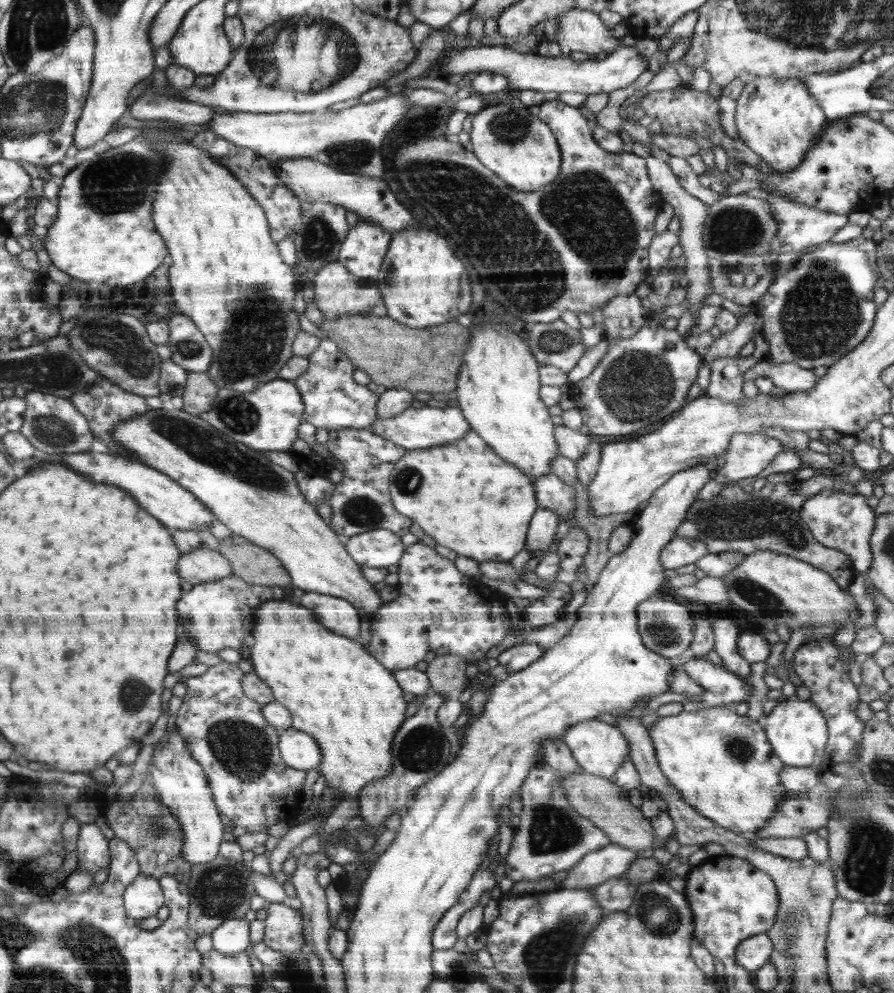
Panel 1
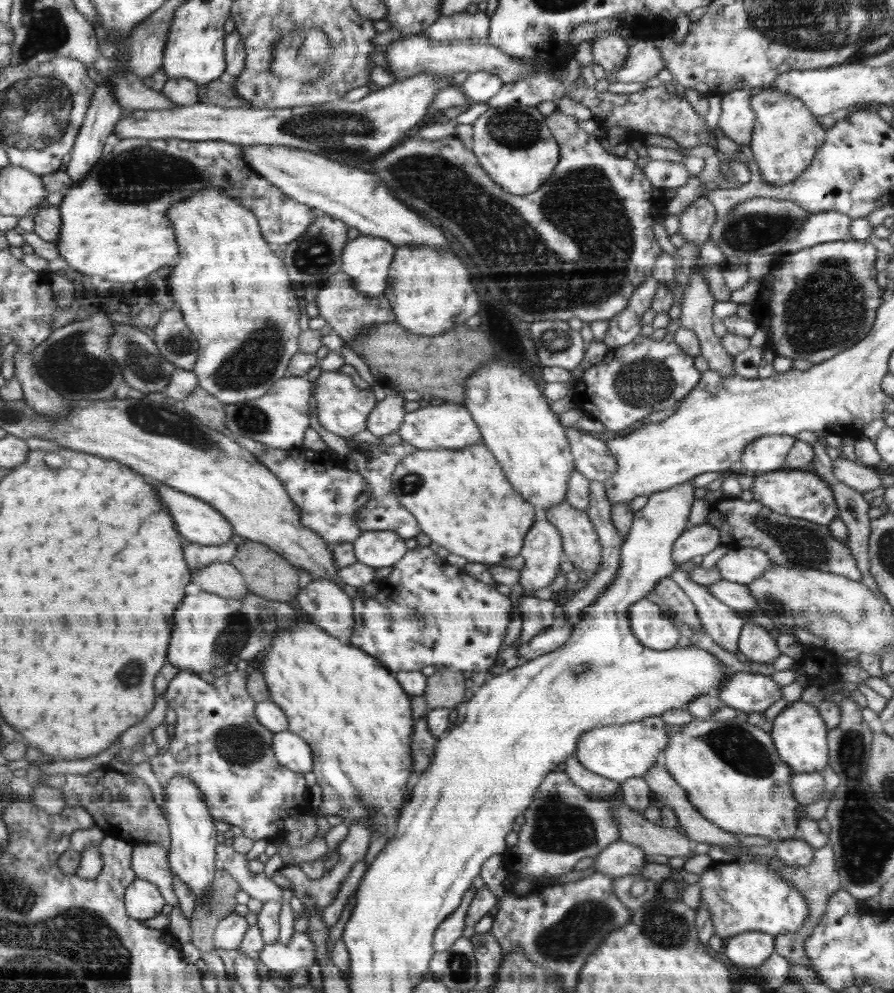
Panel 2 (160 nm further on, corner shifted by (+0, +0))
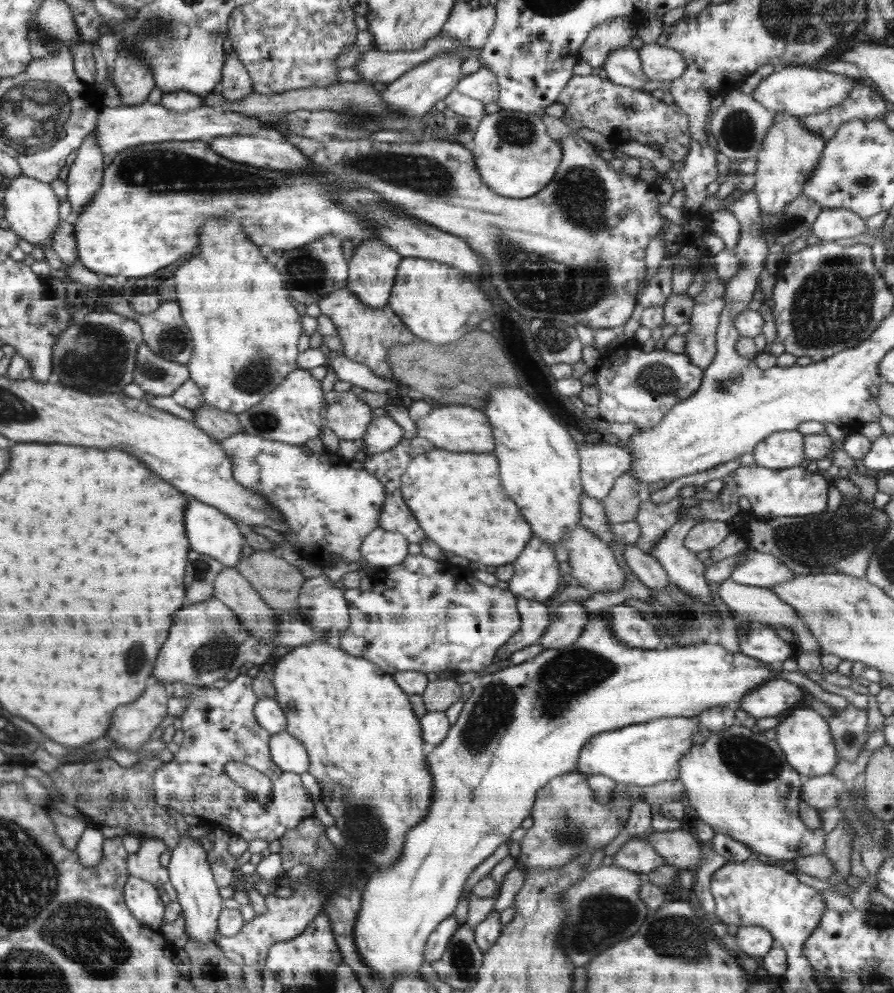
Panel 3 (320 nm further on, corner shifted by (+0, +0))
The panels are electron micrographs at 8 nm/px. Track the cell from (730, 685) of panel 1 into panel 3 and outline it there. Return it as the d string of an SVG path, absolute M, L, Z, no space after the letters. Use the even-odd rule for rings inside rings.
M780 677L753 688L741 698L740 707L756 719L765 716L781 718L792 709L804 705L808 694L798 685Z

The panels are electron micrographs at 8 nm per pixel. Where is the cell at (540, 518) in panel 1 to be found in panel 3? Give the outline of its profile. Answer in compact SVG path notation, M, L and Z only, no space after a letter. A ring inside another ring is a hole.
M533 536L527 543L518 559L512 562L514 574L508 581L508 590L518 599L534 600L544 603L558 590L561 580L559 562L554 554L554 544L543 542Z

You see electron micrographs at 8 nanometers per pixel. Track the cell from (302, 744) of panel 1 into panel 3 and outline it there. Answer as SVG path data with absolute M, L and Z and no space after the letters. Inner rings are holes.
M286 730L274 734L270 739L270 753L273 754L273 761L285 772L301 775L309 771L307 748Z

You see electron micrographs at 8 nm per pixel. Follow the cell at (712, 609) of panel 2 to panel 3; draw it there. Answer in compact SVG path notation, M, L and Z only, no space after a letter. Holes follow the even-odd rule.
M680 518L673 527L665 532L665 535L661 536L661 539L658 539L658 542L653 546L651 556L665 569L670 583L678 585L684 592L687 592L687 595L707 604L709 607L715 607L705 579L707 567L698 560L697 554L688 550L683 543L691 526L702 520L705 520L705 518Z

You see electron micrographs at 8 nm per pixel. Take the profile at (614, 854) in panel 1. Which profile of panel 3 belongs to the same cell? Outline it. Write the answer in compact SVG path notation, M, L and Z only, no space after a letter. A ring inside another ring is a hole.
M633 839L627 841L614 855L614 866L646 874L666 864L664 857L654 850L648 841Z

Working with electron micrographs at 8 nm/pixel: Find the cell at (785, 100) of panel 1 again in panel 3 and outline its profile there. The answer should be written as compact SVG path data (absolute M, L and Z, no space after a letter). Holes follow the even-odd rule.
M784 112L777 114L761 145L756 156L756 184L753 191L761 212L780 214L790 202L803 194L804 185L817 167L826 141L818 133L805 128L797 116Z

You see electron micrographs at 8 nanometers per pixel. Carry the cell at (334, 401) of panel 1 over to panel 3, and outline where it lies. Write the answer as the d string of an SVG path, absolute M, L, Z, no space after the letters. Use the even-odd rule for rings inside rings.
M352 391L340 392L342 396L338 401L328 404L324 416L328 421L330 430L344 440L363 438L372 421L370 406L358 400Z

